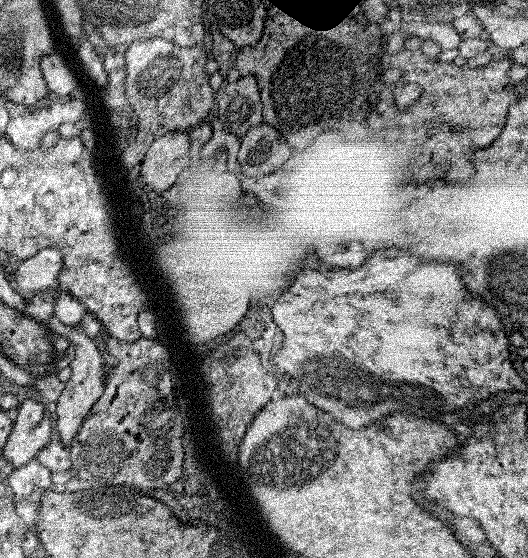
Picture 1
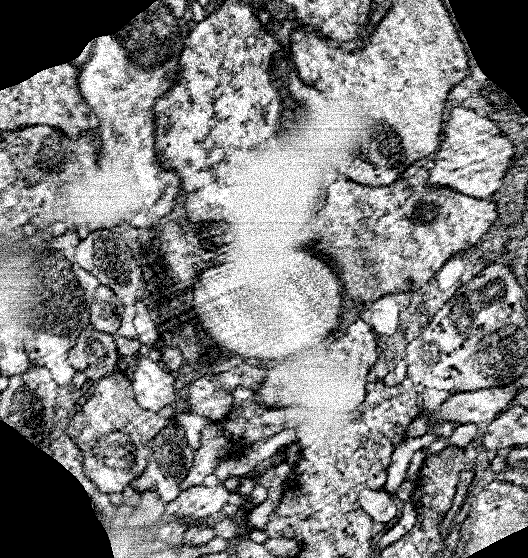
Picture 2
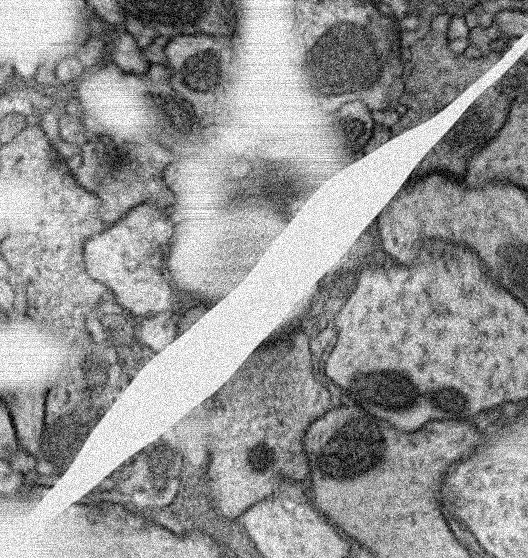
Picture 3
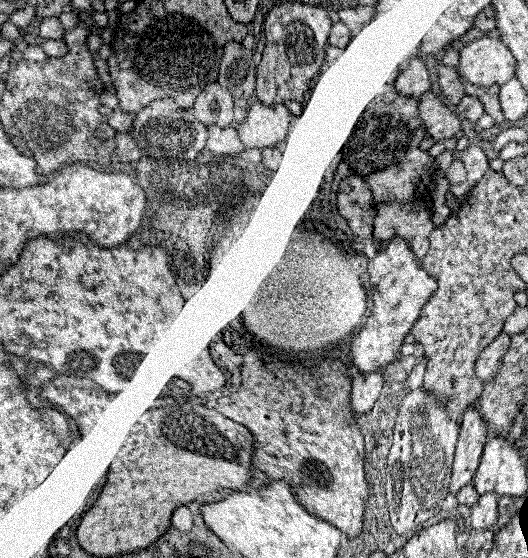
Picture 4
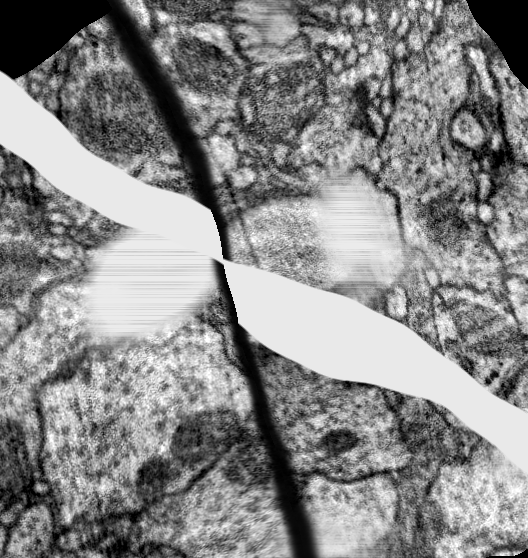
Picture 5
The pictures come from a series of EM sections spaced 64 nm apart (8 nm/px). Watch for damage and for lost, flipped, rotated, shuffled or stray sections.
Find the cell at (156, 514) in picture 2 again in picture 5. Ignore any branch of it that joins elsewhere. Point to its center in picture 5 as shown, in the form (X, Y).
(284, 27)

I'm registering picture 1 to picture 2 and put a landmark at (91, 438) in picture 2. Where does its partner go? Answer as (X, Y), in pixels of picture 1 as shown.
(185, 59)

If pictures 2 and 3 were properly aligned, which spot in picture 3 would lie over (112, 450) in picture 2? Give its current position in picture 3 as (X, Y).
(201, 69)

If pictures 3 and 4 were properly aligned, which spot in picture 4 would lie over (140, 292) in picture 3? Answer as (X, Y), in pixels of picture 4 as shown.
(386, 335)

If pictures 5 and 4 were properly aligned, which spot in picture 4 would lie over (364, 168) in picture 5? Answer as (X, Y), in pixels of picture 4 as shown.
(410, 244)

